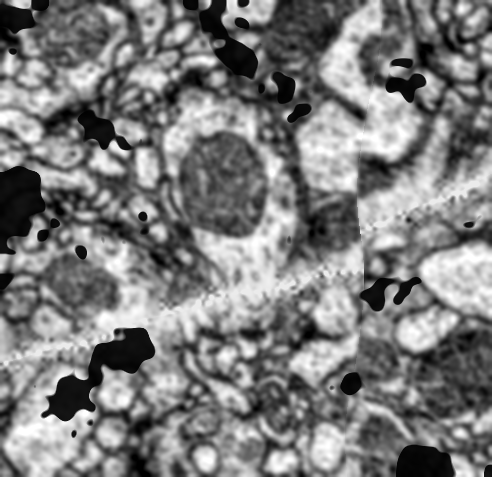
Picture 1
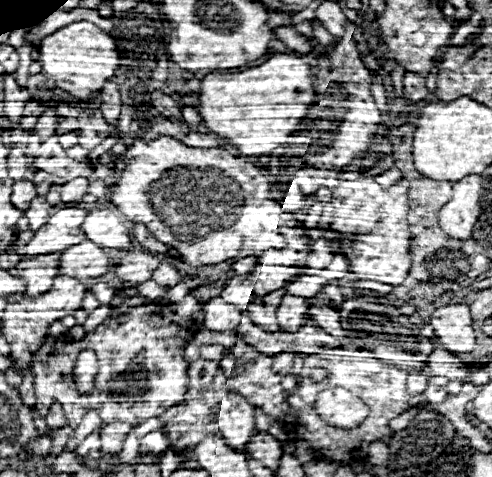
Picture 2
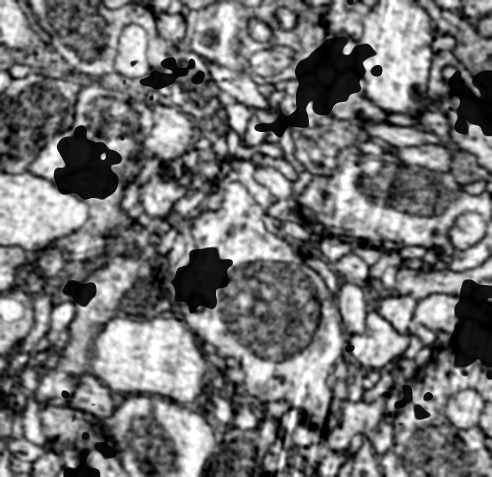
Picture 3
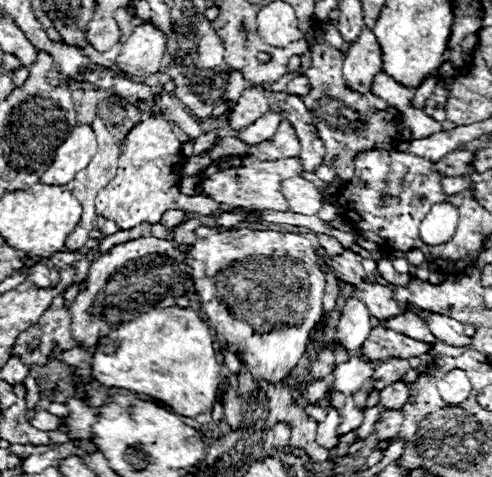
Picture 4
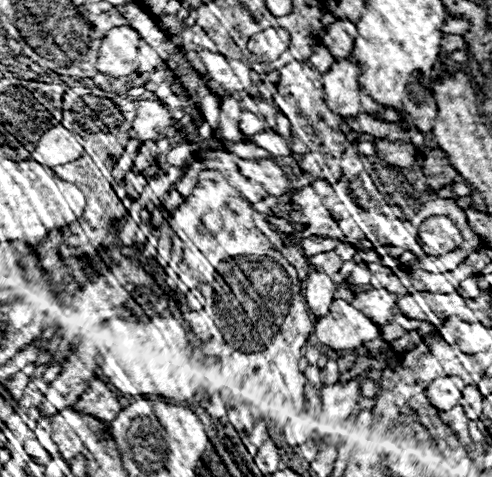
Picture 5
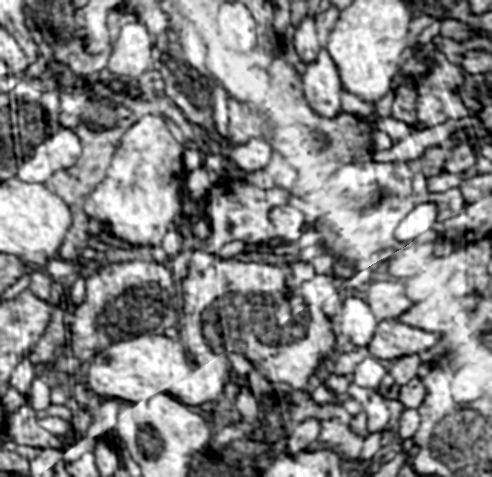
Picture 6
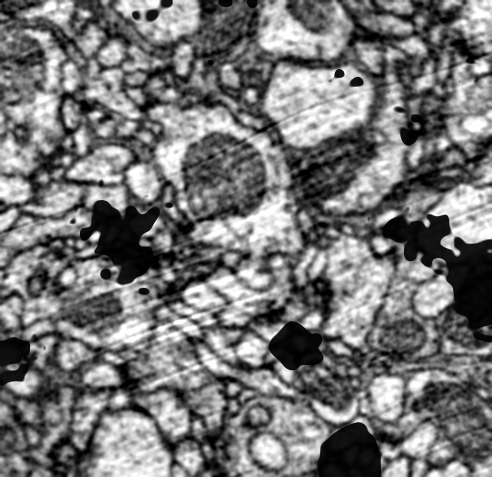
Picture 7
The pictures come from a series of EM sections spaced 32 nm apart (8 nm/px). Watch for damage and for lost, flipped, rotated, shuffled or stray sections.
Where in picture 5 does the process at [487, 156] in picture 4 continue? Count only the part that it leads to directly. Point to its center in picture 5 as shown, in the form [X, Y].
[438, 173]

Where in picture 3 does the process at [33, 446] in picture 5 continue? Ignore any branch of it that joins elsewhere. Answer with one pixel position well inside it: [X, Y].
[20, 448]

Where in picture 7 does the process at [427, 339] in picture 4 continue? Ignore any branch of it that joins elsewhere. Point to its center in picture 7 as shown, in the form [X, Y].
[53, 199]

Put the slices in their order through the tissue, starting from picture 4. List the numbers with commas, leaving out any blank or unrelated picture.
4, 6, 2, 7, 1, 3, 5

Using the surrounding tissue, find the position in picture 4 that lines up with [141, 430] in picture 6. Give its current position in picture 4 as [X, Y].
[128, 445]

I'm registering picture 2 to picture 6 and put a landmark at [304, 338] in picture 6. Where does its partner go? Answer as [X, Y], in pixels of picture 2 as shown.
[151, 189]

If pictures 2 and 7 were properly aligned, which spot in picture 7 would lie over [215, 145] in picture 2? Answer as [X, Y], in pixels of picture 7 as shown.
[258, 128]

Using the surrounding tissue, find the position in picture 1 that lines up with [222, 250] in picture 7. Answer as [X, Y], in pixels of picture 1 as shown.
[214, 266]

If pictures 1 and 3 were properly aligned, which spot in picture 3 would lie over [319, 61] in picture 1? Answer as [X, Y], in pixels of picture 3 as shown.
[210, 441]

